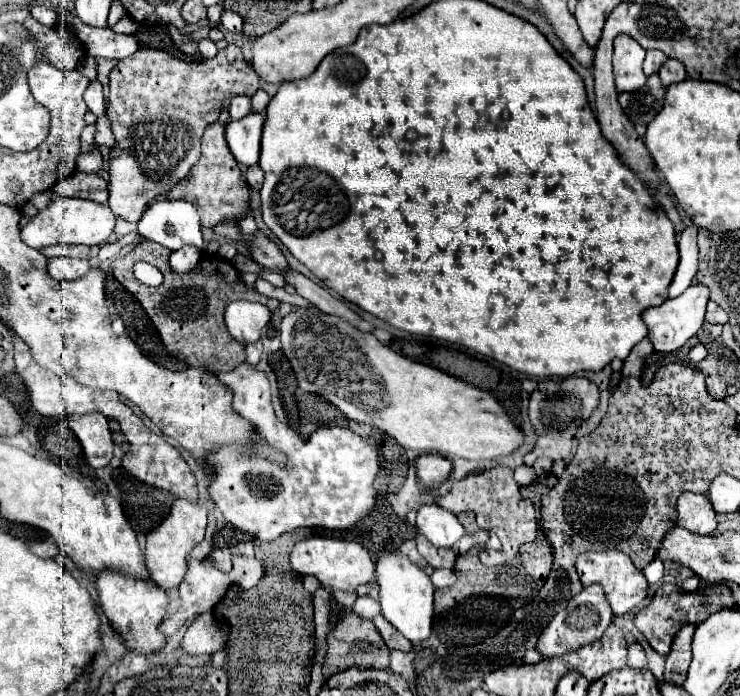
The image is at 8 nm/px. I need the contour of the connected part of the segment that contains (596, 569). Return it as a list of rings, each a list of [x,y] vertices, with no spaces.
[[[607,550],[607,552],[587,552],[581,554],[577,558],[577,574],[579,580],[583,584],[583,588],[591,586],[591,584],[601,584],[607,596],[607,602],[613,610],[615,616],[623,616],[627,614],[631,608],[639,606],[645,598],[647,598],[647,582],[643,580],[643,572],[637,570],[631,562],[631,558],[623,552],[615,552],[615,550]]]

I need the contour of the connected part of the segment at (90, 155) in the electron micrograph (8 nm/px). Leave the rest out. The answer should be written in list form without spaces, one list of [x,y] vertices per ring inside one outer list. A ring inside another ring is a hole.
[[[95,146],[89,152],[81,152],[77,156],[77,170],[79,172],[97,172],[99,170],[99,148]]]

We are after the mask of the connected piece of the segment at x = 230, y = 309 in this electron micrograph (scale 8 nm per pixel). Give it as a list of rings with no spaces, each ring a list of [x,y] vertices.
[[[231,302],[225,308],[225,326],[233,340],[243,346],[251,346],[261,340],[261,330],[269,322],[271,312],[267,306],[257,302]]]

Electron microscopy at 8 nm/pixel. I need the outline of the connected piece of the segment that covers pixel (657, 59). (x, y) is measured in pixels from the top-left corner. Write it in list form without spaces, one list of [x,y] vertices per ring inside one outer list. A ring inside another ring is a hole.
[[[647,50],[647,56],[645,56],[645,62],[643,62],[643,72],[647,76],[651,76],[653,72],[659,70],[659,66],[667,60],[667,56],[659,50]]]

